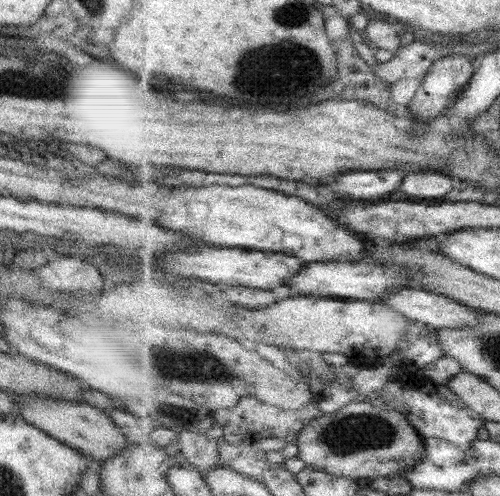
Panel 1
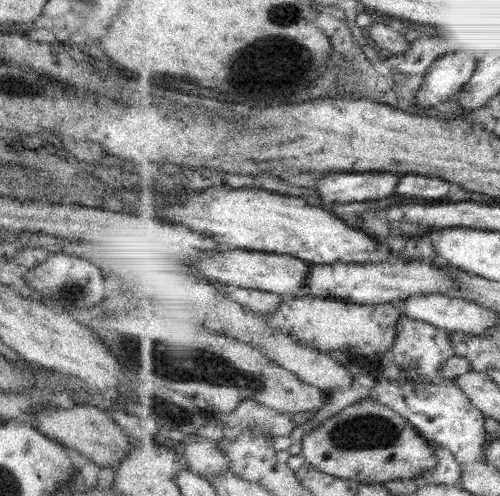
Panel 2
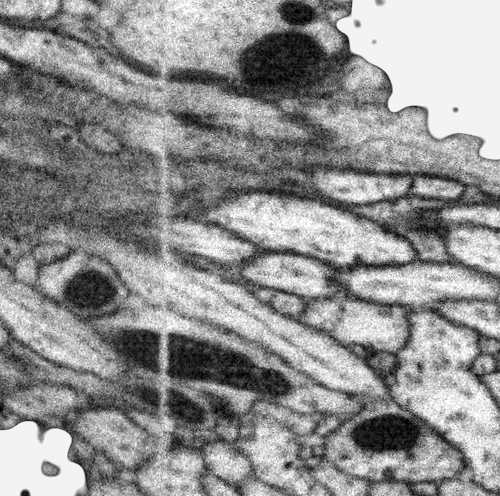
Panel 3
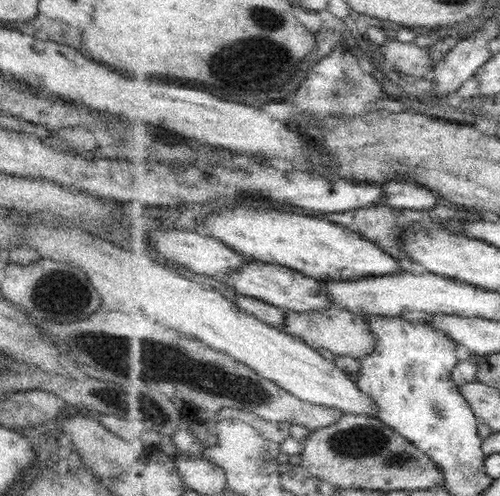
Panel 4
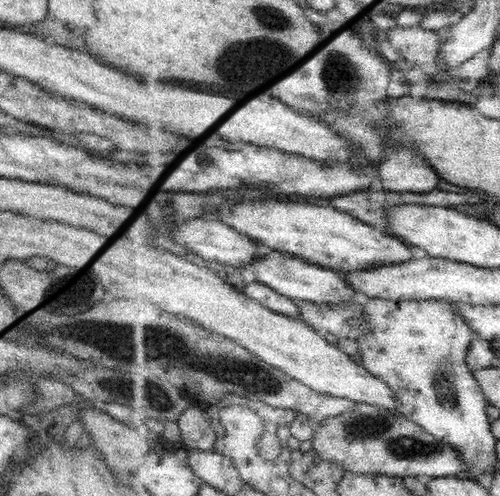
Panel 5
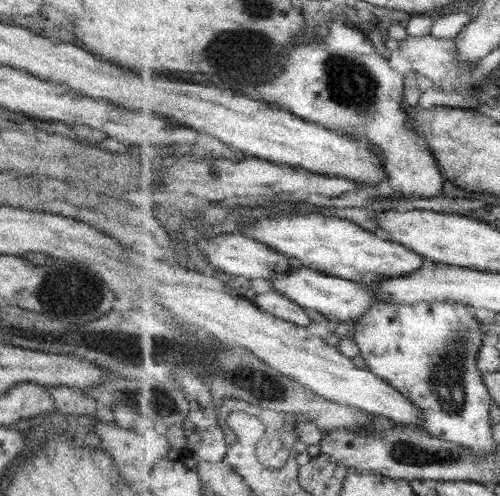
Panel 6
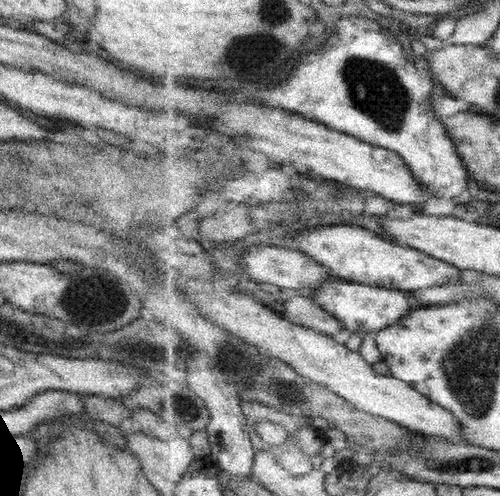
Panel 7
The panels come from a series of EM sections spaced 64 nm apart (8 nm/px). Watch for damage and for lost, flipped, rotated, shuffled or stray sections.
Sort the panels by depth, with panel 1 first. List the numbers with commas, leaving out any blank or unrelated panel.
1, 2, 3, 4, 5, 6, 7

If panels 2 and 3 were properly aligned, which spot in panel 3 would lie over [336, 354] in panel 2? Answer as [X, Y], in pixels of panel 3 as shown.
[354, 354]

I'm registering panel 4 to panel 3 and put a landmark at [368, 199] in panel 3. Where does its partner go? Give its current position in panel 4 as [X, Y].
[342, 207]

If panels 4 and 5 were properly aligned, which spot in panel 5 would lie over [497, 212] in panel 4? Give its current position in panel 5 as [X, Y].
[499, 195]

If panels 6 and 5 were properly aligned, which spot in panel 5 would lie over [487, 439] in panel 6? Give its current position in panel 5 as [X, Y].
[484, 435]

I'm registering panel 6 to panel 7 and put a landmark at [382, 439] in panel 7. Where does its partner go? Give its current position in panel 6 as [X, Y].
[358, 432]

